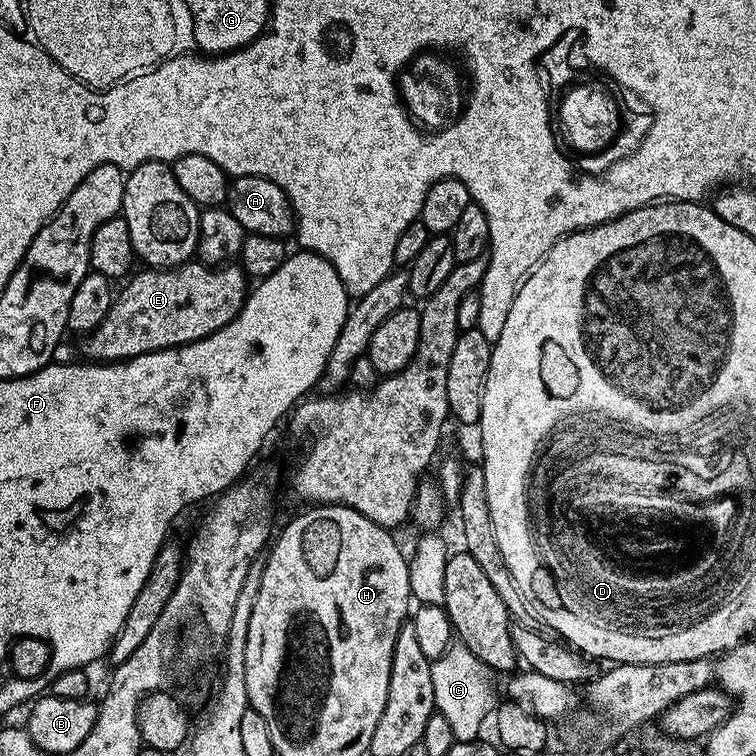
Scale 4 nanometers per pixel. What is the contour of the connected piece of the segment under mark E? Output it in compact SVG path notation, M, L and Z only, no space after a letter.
M189 262L179 264L177 268L149 267L144 271L148 272L137 271L127 281L129 284L121 292L119 289L115 293L112 305L104 315L104 321L83 337L84 352L88 355L85 357L89 361L119 362L147 352L157 352L160 348L174 348L178 344L188 344L192 340L206 338L236 317L240 307L244 305L245 296L250 291L249 277L245 276L243 268L232 262L223 266Z

